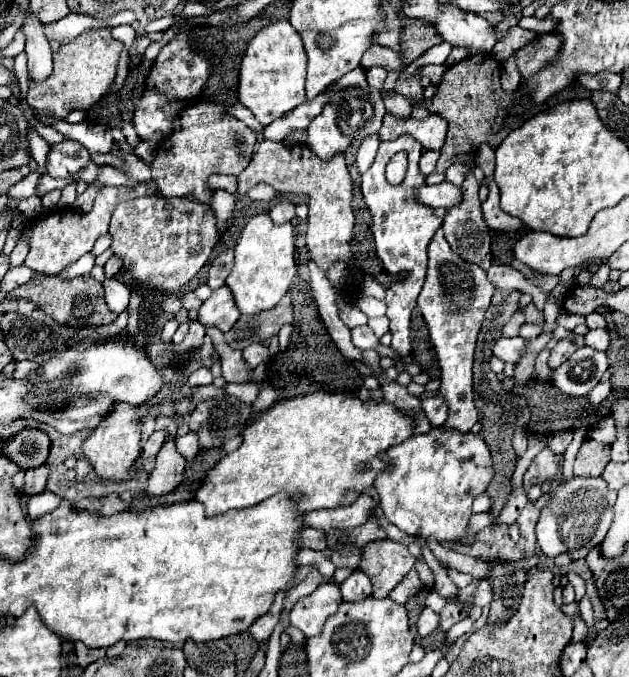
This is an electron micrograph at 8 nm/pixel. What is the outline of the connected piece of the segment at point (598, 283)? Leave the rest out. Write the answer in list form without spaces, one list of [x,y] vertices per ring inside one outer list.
[[[601,265],[599,267],[599,271],[597,273],[593,273],[593,277],[591,277],[591,281],[589,281],[589,285],[591,287],[603,287],[607,281],[609,281],[609,267],[607,265]]]

